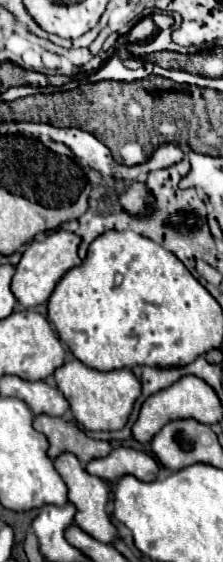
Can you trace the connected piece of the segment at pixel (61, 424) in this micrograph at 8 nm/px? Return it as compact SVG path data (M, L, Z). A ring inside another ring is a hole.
M41 414L33 420L33 426L43 432L49 440L49 458L57 458L63 452L75 454L83 464L95 458L103 458L111 452L111 444L103 440L93 440L83 434L83 430L75 424L69 424L65 418L53 418Z

